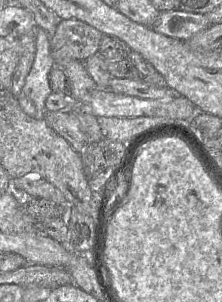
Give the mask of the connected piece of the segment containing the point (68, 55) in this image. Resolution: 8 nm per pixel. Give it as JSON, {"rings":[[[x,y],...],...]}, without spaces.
{"rings":[[[69,19],[59,20],[50,37],[50,49],[57,62],[84,61],[98,53],[103,34],[85,22]]]}

